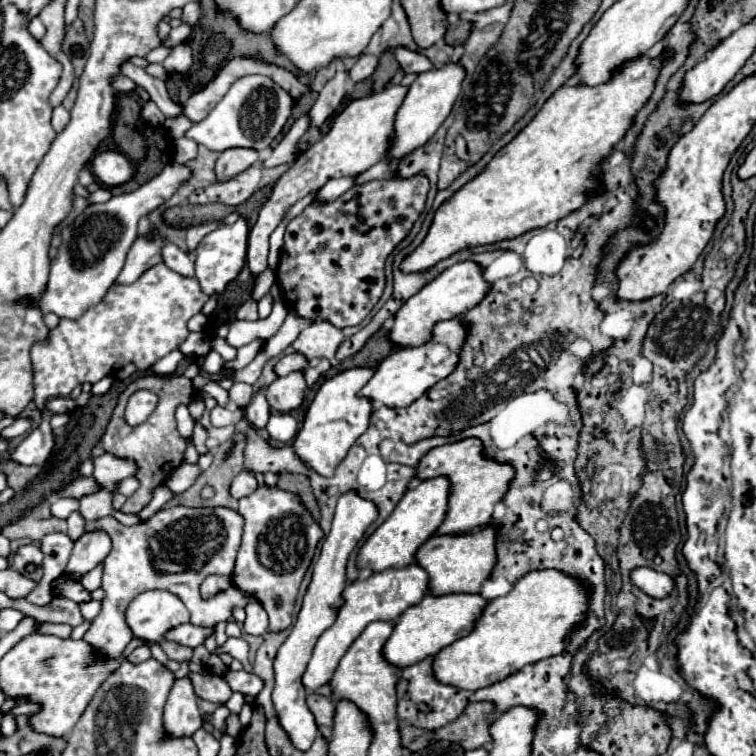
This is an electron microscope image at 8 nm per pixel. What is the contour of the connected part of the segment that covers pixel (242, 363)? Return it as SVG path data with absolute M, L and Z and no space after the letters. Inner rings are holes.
M255 339L255 343L249 343L249 345L243 345L239 351L237 351L237 359L231 361L231 363L225 363L227 367L235 367L235 369L243 369L247 367L255 355L259 353L259 349L265 345L265 339Z

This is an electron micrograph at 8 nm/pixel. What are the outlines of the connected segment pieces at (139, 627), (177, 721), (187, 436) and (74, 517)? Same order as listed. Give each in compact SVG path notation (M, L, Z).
M145 591L127 607L127 625L135 637L163 641L163 635L177 625L189 623L183 601L169 591Z
M189 675L175 681L163 717L165 717L165 729L173 737L193 735L203 725L201 713L197 709L197 695L191 687Z
M181 405L181 407L177 409L177 429L179 429L181 437L183 437L187 443L193 441L193 419L191 419L191 415L189 415L189 411L187 411L185 405Z
M73 511L73 513L67 517L67 525L69 525L67 535L75 541L75 539L83 533L83 527L87 525L87 521L81 517L81 513L79 513L79 511Z

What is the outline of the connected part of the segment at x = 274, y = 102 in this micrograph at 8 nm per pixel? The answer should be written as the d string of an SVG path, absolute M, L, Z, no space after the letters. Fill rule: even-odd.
M245 75L231 85L229 93L217 103L207 119L191 125L185 137L219 153L235 147L251 147L255 151L263 151L281 133L285 121L291 117L293 103L295 101L291 99L289 91L283 91L283 87L279 87L273 79L267 79L267 75Z

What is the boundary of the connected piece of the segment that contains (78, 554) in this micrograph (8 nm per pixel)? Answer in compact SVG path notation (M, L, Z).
M85 531L73 545L67 571L73 573L75 579L81 579L99 561L103 561L109 551L111 539L107 539L107 531Z

